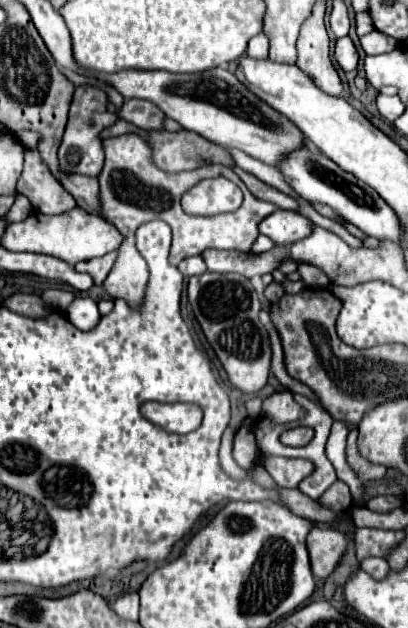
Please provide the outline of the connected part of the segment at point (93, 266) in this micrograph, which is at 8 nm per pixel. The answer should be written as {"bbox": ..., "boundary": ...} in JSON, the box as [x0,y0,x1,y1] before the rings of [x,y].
{"bbox":[74,250,118,286],"boundary":[[[118,250],[102,256],[102,258],[92,258],[92,260],[86,260],[86,262],[78,262],[74,268],[78,272],[88,272],[92,278],[94,278],[94,284],[100,286],[104,282],[104,278],[108,276],[108,272],[112,270],[114,262],[116,262],[116,256],[118,256]]]}

